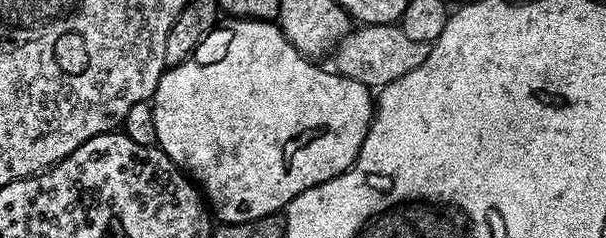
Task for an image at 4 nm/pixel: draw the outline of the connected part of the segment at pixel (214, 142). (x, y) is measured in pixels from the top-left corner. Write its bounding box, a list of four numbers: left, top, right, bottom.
[151,18,375,222]

